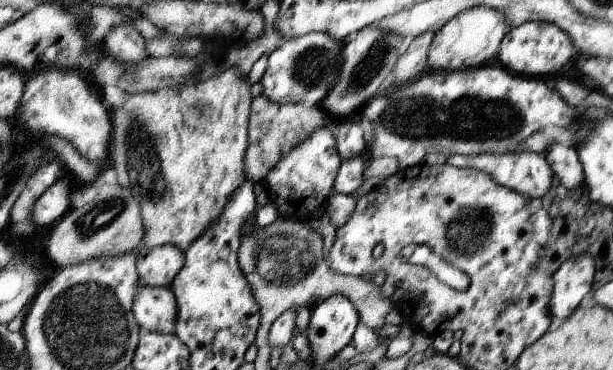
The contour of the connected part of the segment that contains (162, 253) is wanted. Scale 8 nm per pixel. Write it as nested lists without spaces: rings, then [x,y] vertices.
[[[175,245],[144,248],[138,255],[139,279],[144,286],[170,288],[186,261],[186,255]]]

